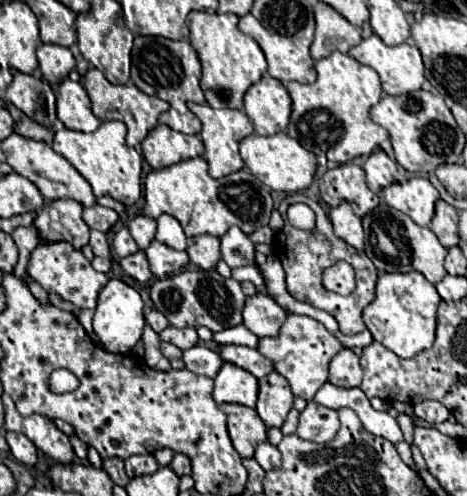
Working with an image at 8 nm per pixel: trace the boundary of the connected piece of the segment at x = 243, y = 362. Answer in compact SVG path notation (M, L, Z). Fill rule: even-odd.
M219 346L217 352L221 354L221 358L225 362L233 362L233 364L249 370L257 378L263 378L263 376L269 376L271 372L275 372L273 362L269 358L265 358L255 348L247 348L247 346Z

